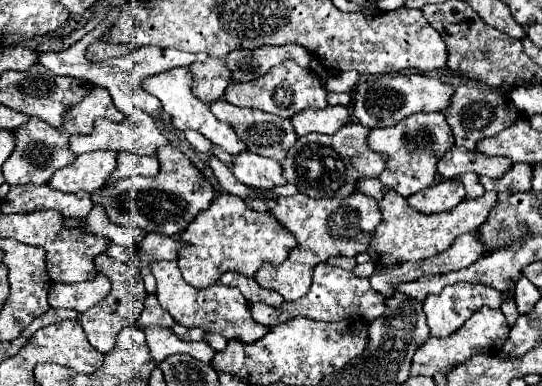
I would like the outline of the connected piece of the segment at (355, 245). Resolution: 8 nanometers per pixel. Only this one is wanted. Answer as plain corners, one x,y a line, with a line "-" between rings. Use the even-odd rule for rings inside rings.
295,194
277,200
245,198
245,204
257,212
271,212
281,222
281,226
287,228
297,240
293,254
289,254
283,264
263,264
255,272
255,282
259,282
259,286
267,290
279,292
285,302
295,302
307,294
311,286
313,268
319,262
325,262
329,256
357,256
365,252
375,232
375,226
381,220
377,202
363,194
351,194
343,200
315,200
307,198
305,194

